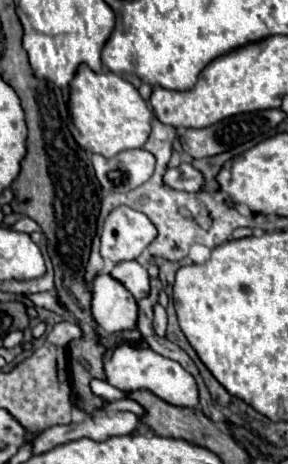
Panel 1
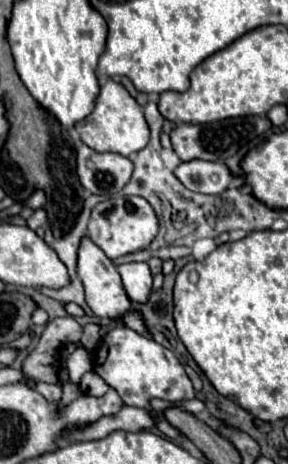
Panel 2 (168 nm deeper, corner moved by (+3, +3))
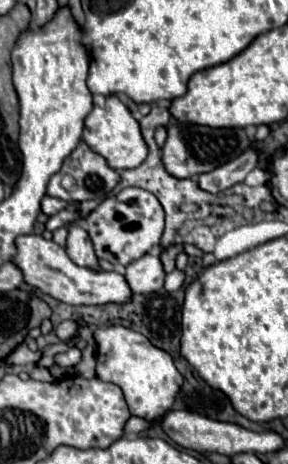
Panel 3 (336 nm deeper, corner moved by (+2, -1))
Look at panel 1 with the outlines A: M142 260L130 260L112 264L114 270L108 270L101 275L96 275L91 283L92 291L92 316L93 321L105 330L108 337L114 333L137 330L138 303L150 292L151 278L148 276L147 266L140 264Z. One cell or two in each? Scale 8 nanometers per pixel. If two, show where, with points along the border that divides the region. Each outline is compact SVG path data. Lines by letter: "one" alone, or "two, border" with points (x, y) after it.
A: two, border (108, 271), (108, 274), (116, 279), (137, 300)

